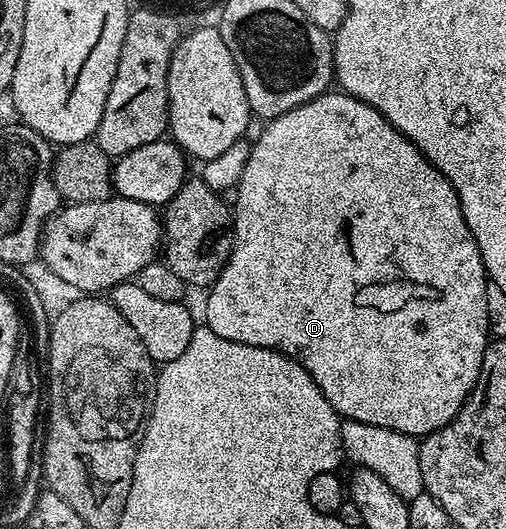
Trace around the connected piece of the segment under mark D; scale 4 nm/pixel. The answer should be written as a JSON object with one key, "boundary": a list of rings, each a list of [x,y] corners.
{"boundary":[[[329,90],[268,121],[262,138],[252,144],[252,153],[234,195],[232,252],[222,274],[207,289],[203,320],[206,327],[218,334],[218,338],[242,342],[246,346],[275,348],[282,355],[298,361],[343,419],[398,430],[417,438],[449,424],[478,382],[484,351],[490,343],[486,310],[486,286],[490,281],[450,181],[378,109],[343,90]]]}

